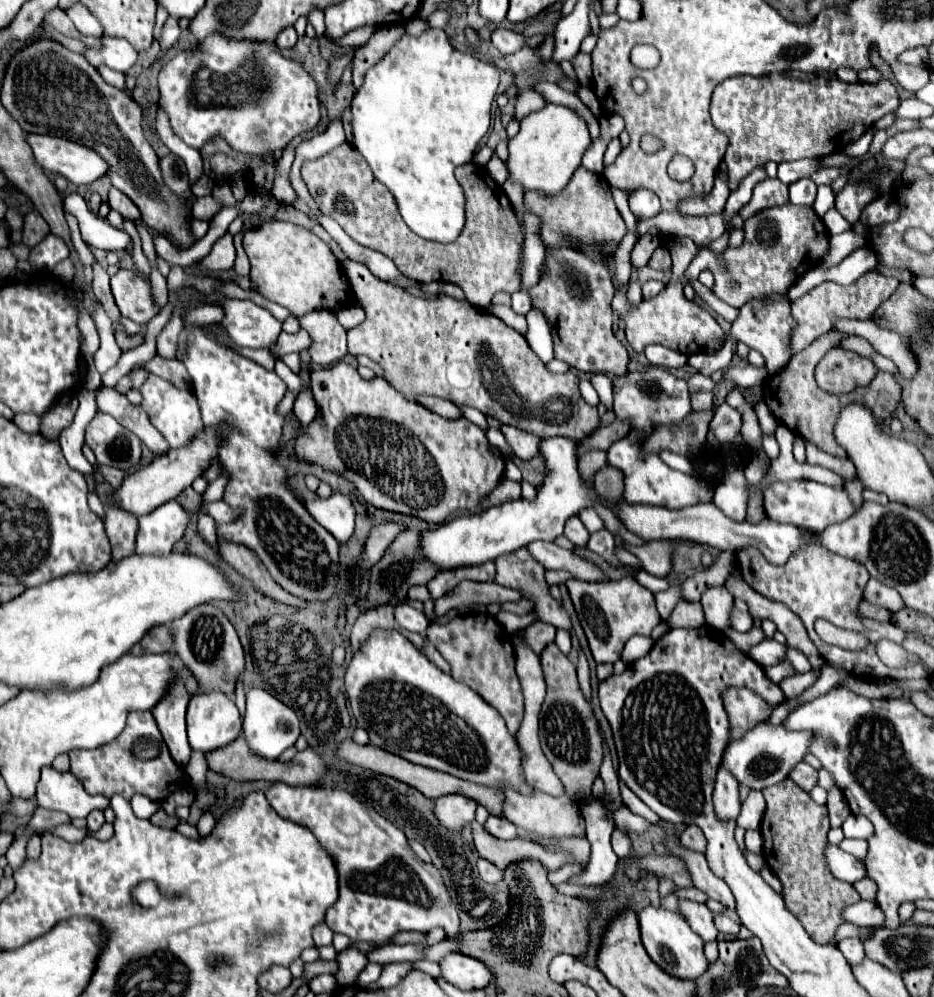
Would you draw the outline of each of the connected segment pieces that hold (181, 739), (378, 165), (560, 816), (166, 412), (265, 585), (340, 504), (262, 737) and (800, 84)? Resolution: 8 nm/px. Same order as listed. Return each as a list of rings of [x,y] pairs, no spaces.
[[[174,684],[174,688],[170,688],[170,696],[166,696],[166,700],[162,700],[162,704],[158,704],[158,708],[154,708],[152,712],[170,748],[172,758],[182,766],[186,766],[190,752],[192,752],[188,738],[186,738],[188,700],[190,700],[190,692],[186,692],[182,684]]]
[[[428,28],[420,36],[412,36],[412,34],[404,32],[404,36],[368,70],[362,88],[354,94],[354,100],[352,100],[352,106],[350,106],[350,110],[352,110],[352,140],[350,140],[350,144],[364,156],[364,160],[372,168],[374,176],[390,190],[390,194],[394,196],[394,200],[398,204],[398,212],[404,218],[406,226],[414,234],[418,234],[420,238],[424,238],[424,240],[448,244],[448,242],[454,242],[460,236],[462,228],[464,228],[464,222],[466,222],[464,220],[466,218],[466,208],[464,208],[466,206],[466,196],[462,192],[462,186],[454,178],[454,170],[460,164],[472,162],[472,156],[476,152],[476,146],[478,146],[480,138],[488,132],[488,128],[490,128],[490,116],[492,116],[492,100],[494,100],[494,94],[496,94],[496,88],[498,88],[498,82],[500,82],[498,80],[498,68],[494,64],[482,62],[482,60],[474,58],[472,54],[464,54],[464,52],[456,50],[448,42],[448,36],[444,34],[444,30],[440,30],[440,28]]]
[[[512,788],[504,790],[506,804],[504,804],[504,816],[514,822],[518,828],[530,832],[530,834],[540,834],[540,836],[582,836],[582,816],[574,800],[570,796],[550,796],[538,790],[532,790],[530,794],[514,792]]]
[[[148,372],[146,382],[140,388],[140,394],[142,394],[142,408],[146,410],[154,426],[164,434],[170,448],[186,448],[186,444],[190,444],[190,440],[198,436],[200,428],[204,428],[198,412],[198,400],[194,398],[194,392],[190,388],[178,390],[174,388],[174,384],[168,384],[168,380],[162,380],[160,376]]]
[[[220,540],[220,552],[222,552],[222,558],[224,558],[236,572],[240,572],[246,580],[250,580],[252,586],[254,586],[258,592],[262,592],[264,596],[272,598],[274,602],[282,602],[282,604],[288,604],[288,606],[294,606],[294,608],[308,606],[306,600],[296,598],[296,596],[288,594],[286,590],[282,590],[282,588],[272,580],[272,576],[268,574],[268,570],[260,564],[260,560],[256,558],[256,554],[254,554],[252,550],[248,550],[246,546],[228,544],[228,542],[222,542],[222,540]]]
[[[334,492],[330,498],[318,498],[318,500],[300,498],[300,500],[308,508],[308,512],[316,518],[316,522],[322,524],[338,540],[340,545],[346,544],[354,536],[354,516],[356,516],[356,512],[354,512],[354,504],[352,504],[352,500],[348,496],[344,496],[340,492]]]
[[[252,688],[246,694],[246,716],[244,716],[244,736],[250,748],[264,758],[278,758],[286,748],[290,748],[300,736],[300,720],[296,712],[282,704],[278,698],[262,688]]]
[[[772,72],[766,76],[734,76],[716,86],[710,104],[710,116],[714,128],[720,128],[728,136],[728,148],[724,162],[728,164],[730,184],[736,188],[740,178],[750,170],[770,160],[800,160],[812,156],[828,156],[832,152],[842,152],[844,146],[860,138],[876,120],[894,112],[900,104],[898,90],[890,80],[880,80],[878,84],[846,84],[836,76],[814,76],[812,80],[790,78],[784,72]]]

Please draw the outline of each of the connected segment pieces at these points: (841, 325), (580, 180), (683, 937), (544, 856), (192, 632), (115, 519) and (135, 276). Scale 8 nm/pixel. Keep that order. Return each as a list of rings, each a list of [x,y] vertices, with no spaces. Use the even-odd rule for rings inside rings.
[[[836,320],[834,330],[864,336],[876,348],[876,352],[890,358],[906,378],[912,378],[916,374],[916,360],[912,352],[904,346],[902,336],[878,328],[872,320]]]
[[[578,168],[568,186],[556,196],[530,190],[524,192],[524,208],[540,218],[540,238],[544,242],[546,254],[568,244],[588,256],[592,262],[604,264],[608,256],[604,256],[600,246],[610,242],[618,244],[624,238],[624,220],[612,200],[604,176],[598,176],[586,168]]]
[[[644,908],[638,914],[640,920],[640,932],[642,932],[642,944],[650,958],[670,976],[676,976],[680,980],[696,980],[696,976],[702,976],[708,968],[708,960],[704,956],[704,940],[686,924],[686,920],[678,912],[668,912],[662,908]]]
[[[476,820],[470,822],[472,826],[472,836],[474,836],[474,844],[476,850],[482,858],[490,860],[492,864],[496,864],[498,868],[506,868],[512,862],[524,860],[524,858],[536,858],[540,860],[548,870],[556,870],[562,864],[572,862],[566,854],[560,852],[550,852],[546,848],[542,848],[536,842],[530,842],[528,838],[514,838],[514,840],[498,840],[494,836],[490,836],[490,832],[486,832],[484,826],[480,826]]]
[[[200,604],[198,608],[186,612],[186,616],[174,620],[172,634],[176,654],[186,664],[186,668],[190,668],[194,676],[198,676],[198,684],[202,684],[202,690],[220,690],[234,696],[236,682],[244,672],[246,664],[238,634],[230,620],[222,614],[222,610],[212,604]]]
[[[106,506],[104,514],[104,526],[108,540],[112,544],[112,562],[122,560],[124,556],[134,556],[134,542],[138,534],[138,520],[116,508],[116,506]]]
[[[120,268],[110,278],[110,286],[120,314],[136,324],[144,326],[160,314],[160,308],[152,302],[152,284],[142,272]]]

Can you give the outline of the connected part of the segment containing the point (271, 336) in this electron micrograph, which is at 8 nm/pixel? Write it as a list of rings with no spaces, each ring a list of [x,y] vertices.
[[[226,300],[220,304],[226,310],[220,322],[232,342],[244,348],[272,348],[282,332],[282,322],[278,322],[266,308],[254,304],[252,300]]]

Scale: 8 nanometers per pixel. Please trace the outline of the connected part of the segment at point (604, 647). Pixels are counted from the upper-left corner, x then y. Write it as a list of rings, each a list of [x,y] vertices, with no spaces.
[[[624,576],[622,580],[616,582],[584,582],[570,578],[566,586],[570,590],[574,608],[578,610],[596,664],[616,662],[622,656],[624,644],[628,642],[630,636],[634,634],[648,636],[652,628],[660,622],[654,594],[648,588],[640,586],[632,576]]]

